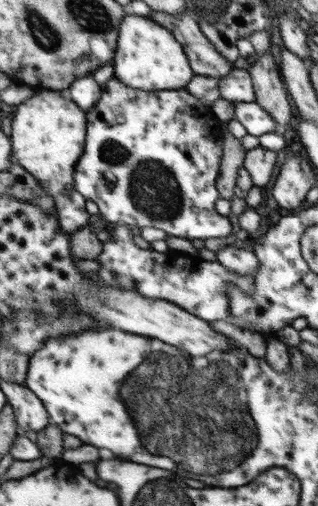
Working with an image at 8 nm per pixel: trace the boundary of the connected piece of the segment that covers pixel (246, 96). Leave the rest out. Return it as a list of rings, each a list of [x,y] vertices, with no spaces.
[[[233,68],[230,74],[219,78],[218,90],[222,99],[238,102],[254,102],[256,94],[254,94],[251,76],[246,69]]]

